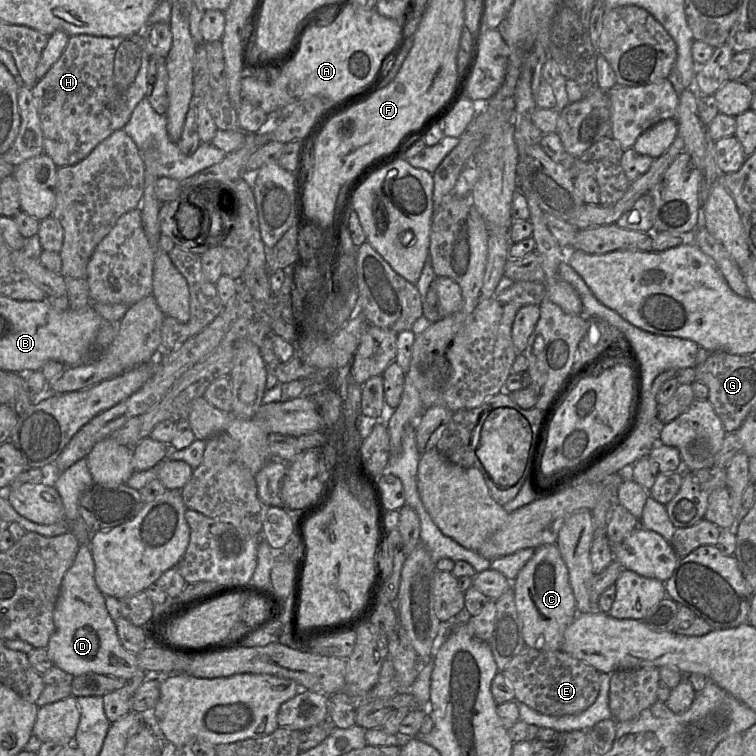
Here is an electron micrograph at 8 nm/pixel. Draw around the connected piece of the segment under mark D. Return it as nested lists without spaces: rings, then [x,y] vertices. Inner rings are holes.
[[[82,544],[72,566],[62,579],[53,613],[55,630],[46,651],[54,666],[74,677],[96,673],[126,680],[142,670],[137,655],[127,651],[119,640],[115,621],[106,609],[104,595],[96,585],[94,572],[90,546]]]

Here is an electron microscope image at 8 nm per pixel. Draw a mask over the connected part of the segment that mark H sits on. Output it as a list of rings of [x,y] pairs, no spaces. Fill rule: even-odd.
[[[141,34],[103,37],[73,35],[60,58],[31,88],[43,133],[44,154],[59,167],[71,166],[87,157],[90,152],[112,133],[122,130],[137,104],[147,97],[147,73],[151,56]]]

